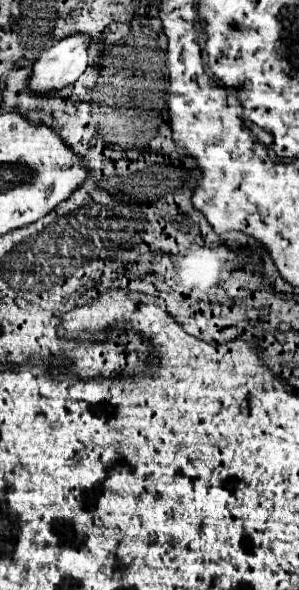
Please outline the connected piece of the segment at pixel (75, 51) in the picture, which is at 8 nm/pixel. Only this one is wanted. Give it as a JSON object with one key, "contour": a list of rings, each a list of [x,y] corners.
{"contour":[[[72,35],[36,55],[28,79],[28,91],[34,95],[54,95],[72,85],[88,65],[88,35]]]}

